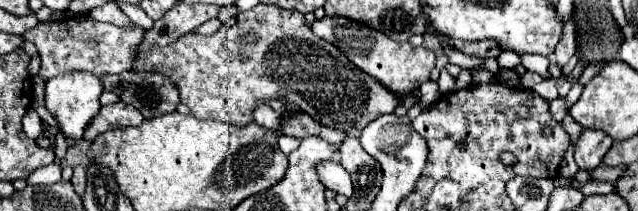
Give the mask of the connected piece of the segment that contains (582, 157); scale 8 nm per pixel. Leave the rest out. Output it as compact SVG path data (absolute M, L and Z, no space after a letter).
M583 130L575 148L575 162L581 170L593 170L601 164L605 152L611 148L613 140L605 136L605 132Z

